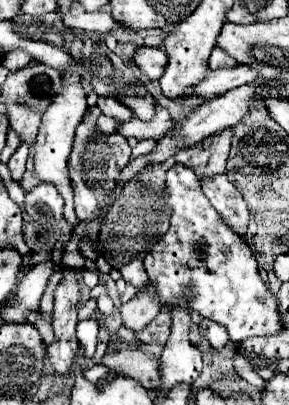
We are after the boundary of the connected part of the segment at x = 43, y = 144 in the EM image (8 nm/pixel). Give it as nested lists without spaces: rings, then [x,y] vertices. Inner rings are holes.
[[[61,74],[63,86],[59,96],[53,98],[51,106],[45,110],[41,126],[39,126],[39,136],[37,142],[33,146],[35,152],[35,162],[33,162],[33,170],[27,170],[21,186],[23,190],[31,190],[35,188],[39,182],[51,182],[55,186],[63,186],[63,198],[65,198],[65,220],[69,224],[71,234],[77,230],[77,216],[73,210],[73,188],[69,182],[69,170],[67,170],[67,158],[71,152],[71,144],[73,144],[73,136],[75,136],[75,128],[77,124],[83,120],[83,114],[87,112],[87,92],[81,84],[81,76],[79,74]]]

